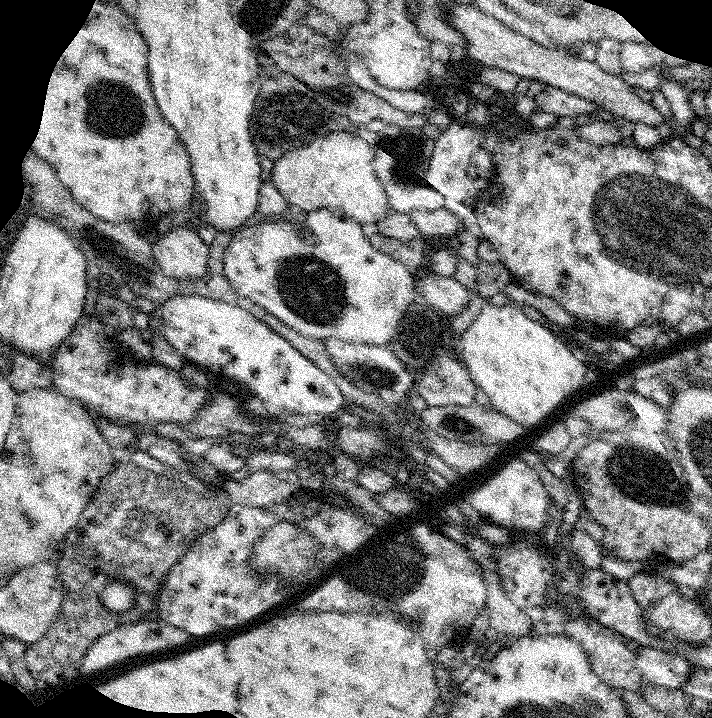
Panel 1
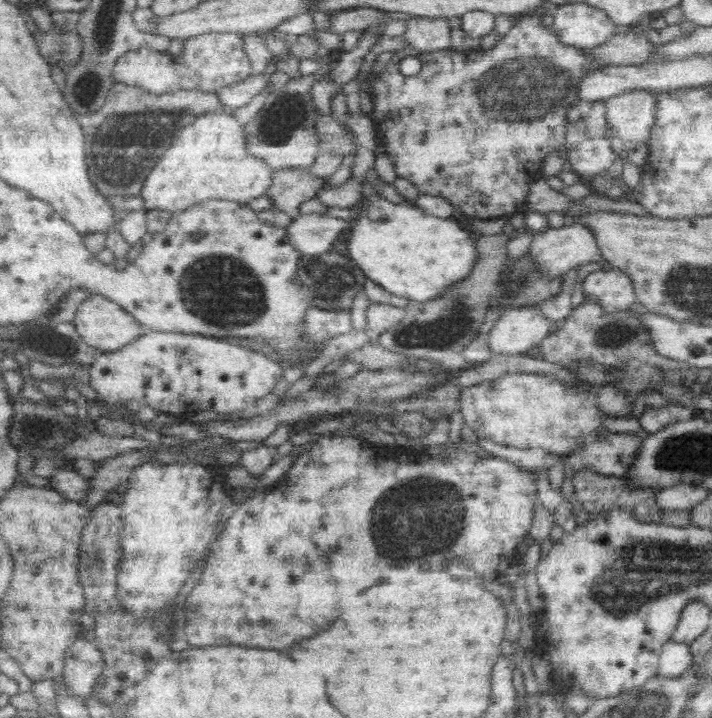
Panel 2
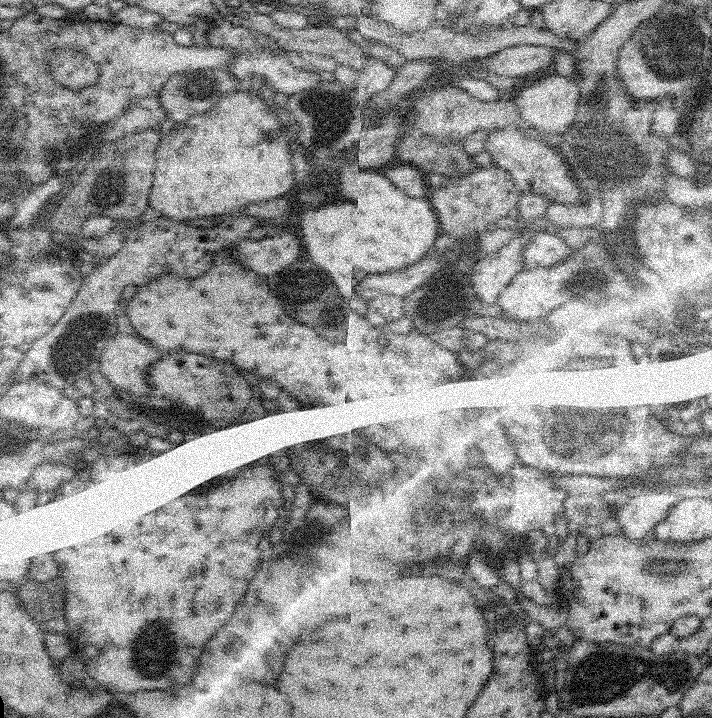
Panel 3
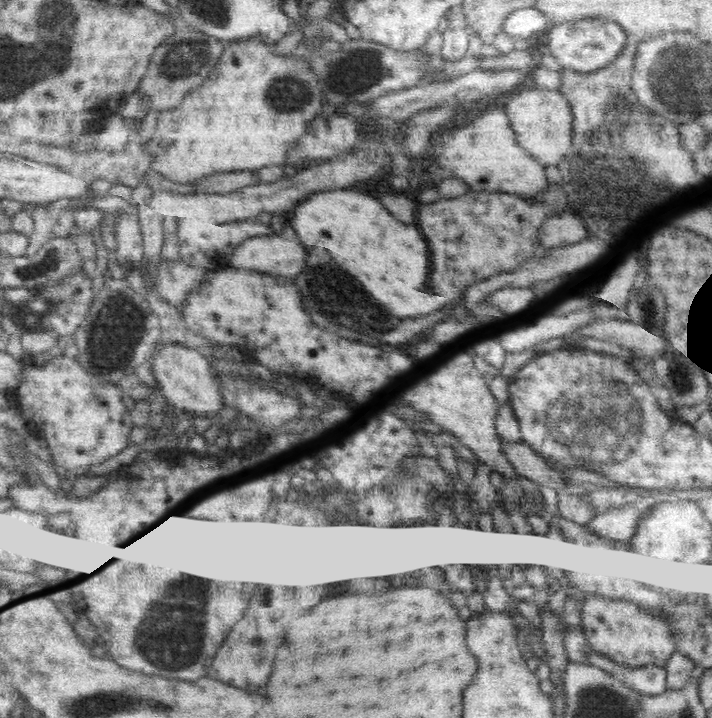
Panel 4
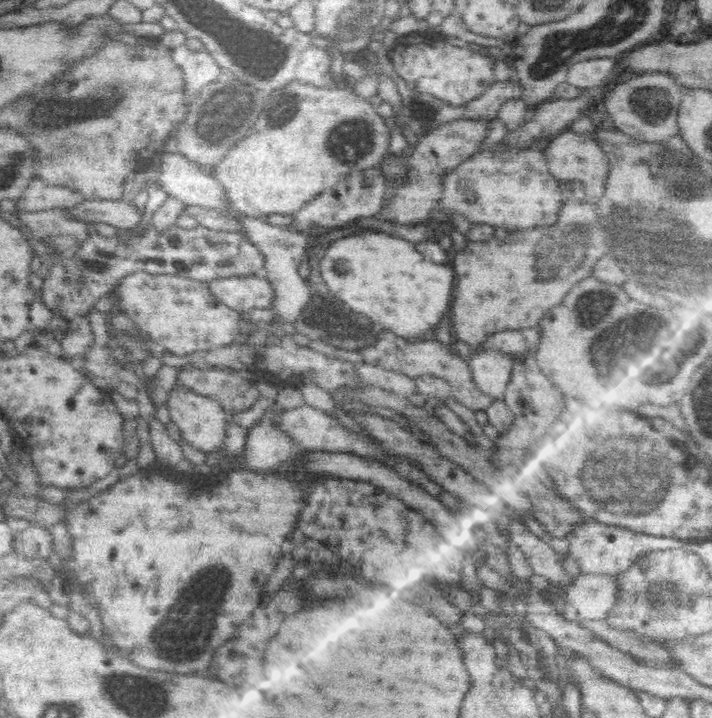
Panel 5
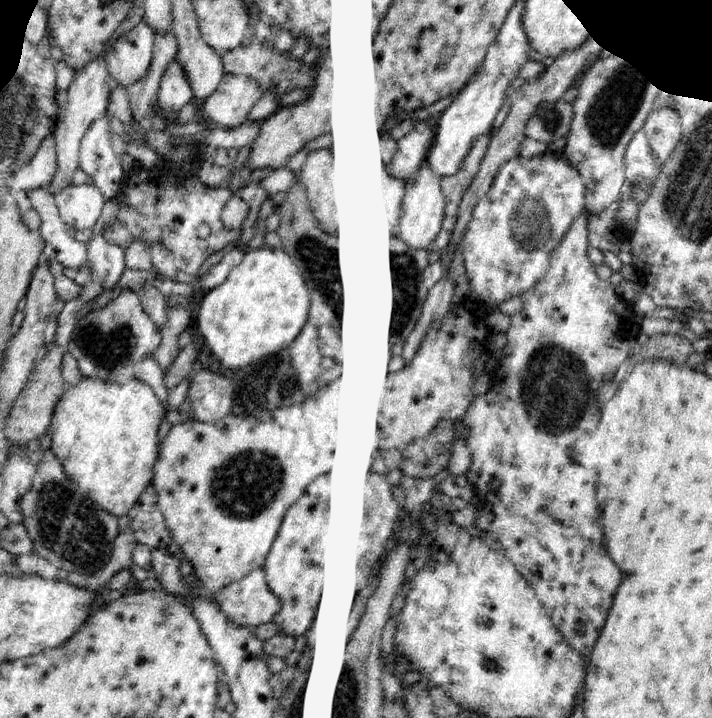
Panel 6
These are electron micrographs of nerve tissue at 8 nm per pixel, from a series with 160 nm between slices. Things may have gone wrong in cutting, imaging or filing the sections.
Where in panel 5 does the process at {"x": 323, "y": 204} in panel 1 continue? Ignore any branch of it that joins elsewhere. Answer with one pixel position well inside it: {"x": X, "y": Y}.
{"x": 307, "y": 138}

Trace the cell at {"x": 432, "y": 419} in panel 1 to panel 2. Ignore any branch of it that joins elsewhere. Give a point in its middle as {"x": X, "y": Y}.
{"x": 438, "y": 330}

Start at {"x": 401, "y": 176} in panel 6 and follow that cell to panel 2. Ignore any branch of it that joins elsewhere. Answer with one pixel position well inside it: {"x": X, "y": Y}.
{"x": 614, "y": 288}

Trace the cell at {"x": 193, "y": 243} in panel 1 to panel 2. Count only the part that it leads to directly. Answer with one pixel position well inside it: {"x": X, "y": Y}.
{"x": 103, "y": 324}

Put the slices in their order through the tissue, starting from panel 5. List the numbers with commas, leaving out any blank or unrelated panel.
5, 4, 3, 6, 2, 1

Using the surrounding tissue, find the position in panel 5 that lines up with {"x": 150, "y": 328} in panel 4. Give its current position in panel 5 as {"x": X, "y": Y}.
{"x": 149, "y": 349}

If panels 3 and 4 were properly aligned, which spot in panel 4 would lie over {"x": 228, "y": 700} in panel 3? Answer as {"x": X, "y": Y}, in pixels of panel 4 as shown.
{"x": 228, "y": 707}

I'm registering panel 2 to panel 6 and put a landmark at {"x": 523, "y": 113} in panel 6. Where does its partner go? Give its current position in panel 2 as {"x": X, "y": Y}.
{"x": 661, "y": 381}

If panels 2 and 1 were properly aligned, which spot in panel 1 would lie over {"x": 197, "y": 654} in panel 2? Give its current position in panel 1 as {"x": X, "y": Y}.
{"x": 147, "y": 631}

